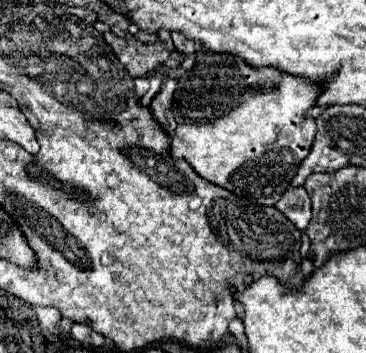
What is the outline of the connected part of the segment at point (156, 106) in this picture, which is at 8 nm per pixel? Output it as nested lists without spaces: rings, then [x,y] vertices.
[[[166,80],[160,88],[160,92],[152,98],[150,110],[158,118],[158,122],[164,126],[164,130],[172,136],[176,128],[176,120],[172,116],[172,98],[176,92],[176,80]]]

